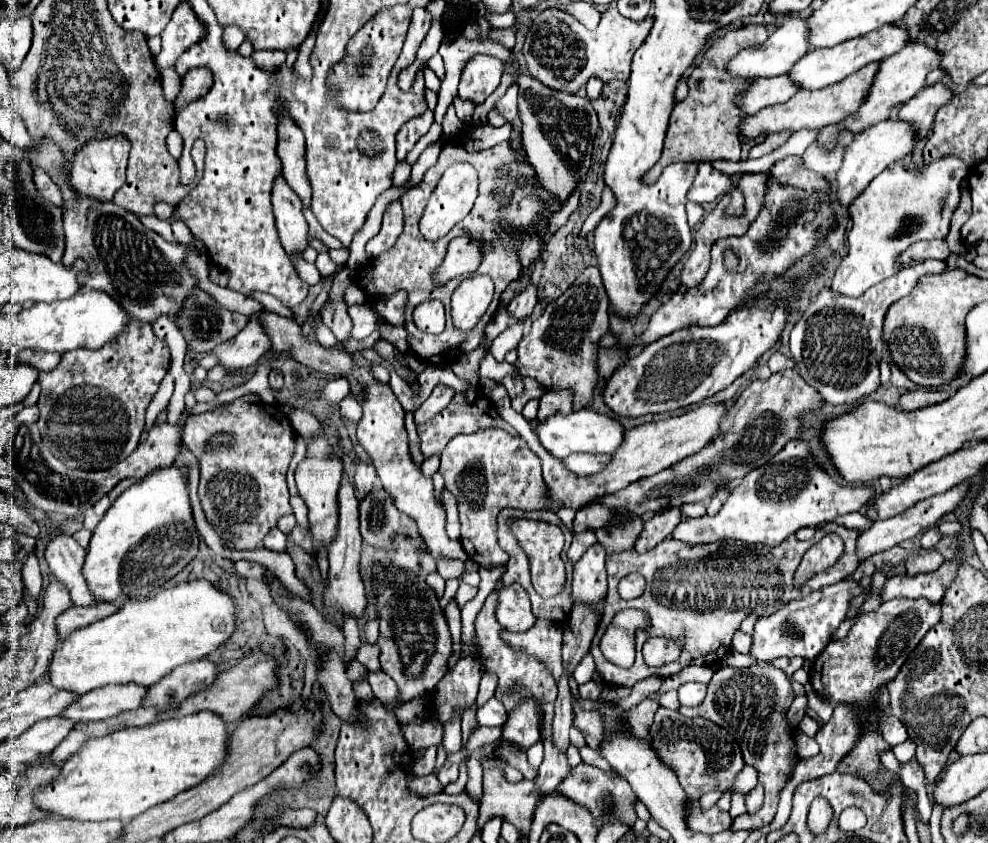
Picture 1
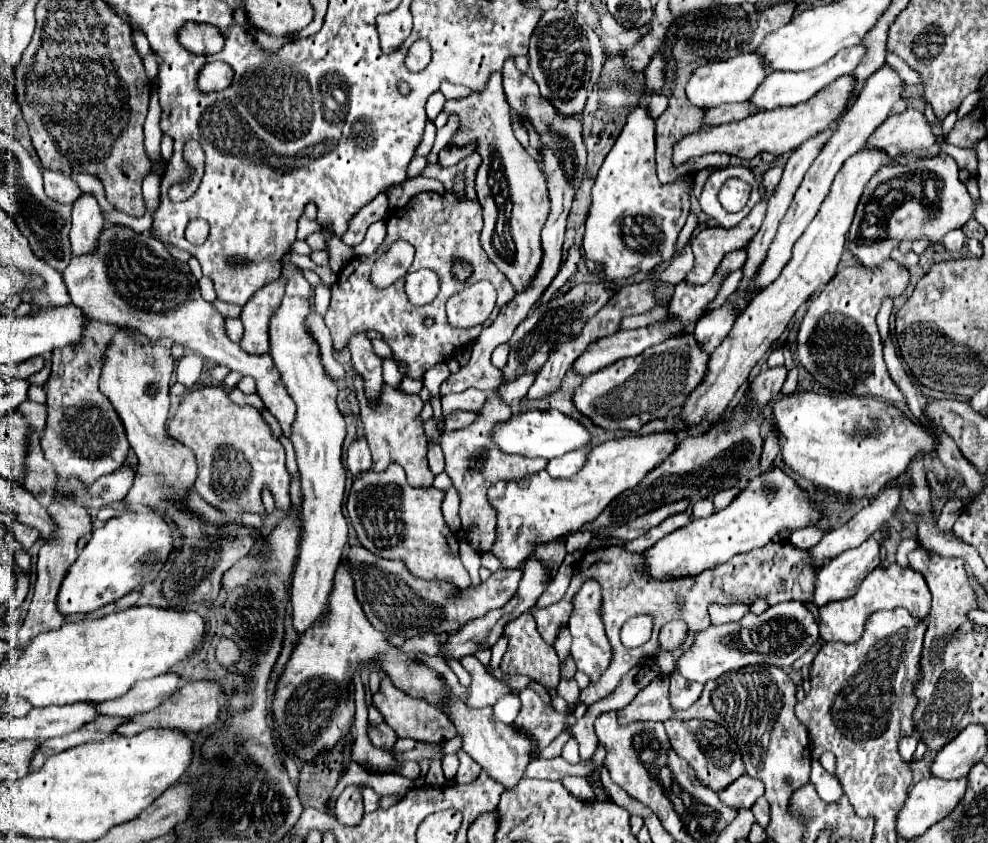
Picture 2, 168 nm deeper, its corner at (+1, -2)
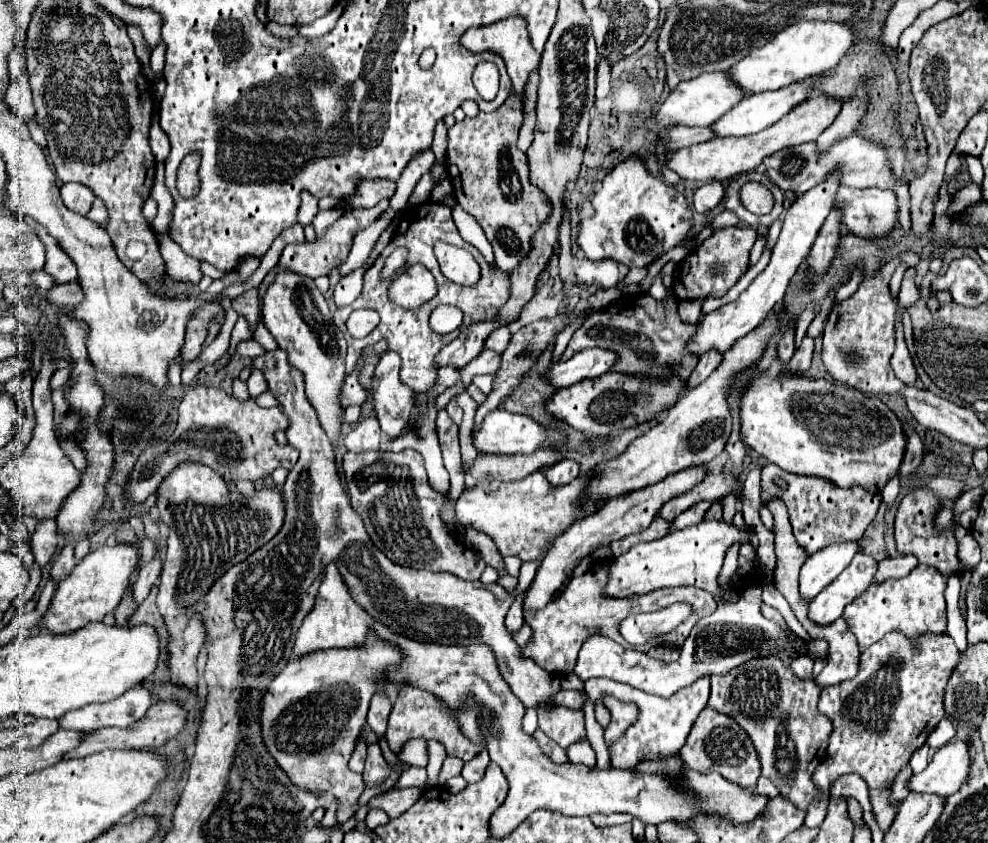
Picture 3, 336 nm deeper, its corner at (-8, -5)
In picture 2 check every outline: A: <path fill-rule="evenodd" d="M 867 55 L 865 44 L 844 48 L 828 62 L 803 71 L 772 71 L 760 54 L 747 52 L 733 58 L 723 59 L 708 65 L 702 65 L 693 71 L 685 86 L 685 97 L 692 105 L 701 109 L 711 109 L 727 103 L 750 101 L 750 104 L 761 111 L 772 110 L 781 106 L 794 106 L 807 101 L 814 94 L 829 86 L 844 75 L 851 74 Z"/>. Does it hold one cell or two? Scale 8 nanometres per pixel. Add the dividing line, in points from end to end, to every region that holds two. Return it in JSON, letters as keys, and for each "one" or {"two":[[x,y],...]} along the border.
{"A":{"two":[[772,72],[756,87],[749,100]]}}

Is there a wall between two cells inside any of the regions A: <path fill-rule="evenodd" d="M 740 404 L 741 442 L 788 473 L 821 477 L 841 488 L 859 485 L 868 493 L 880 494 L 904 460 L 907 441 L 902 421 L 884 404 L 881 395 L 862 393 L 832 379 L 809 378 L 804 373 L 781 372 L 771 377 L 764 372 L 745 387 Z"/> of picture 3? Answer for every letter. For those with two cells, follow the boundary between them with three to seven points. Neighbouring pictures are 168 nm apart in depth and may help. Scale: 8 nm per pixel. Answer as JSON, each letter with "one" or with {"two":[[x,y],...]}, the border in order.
{"A":"one"}

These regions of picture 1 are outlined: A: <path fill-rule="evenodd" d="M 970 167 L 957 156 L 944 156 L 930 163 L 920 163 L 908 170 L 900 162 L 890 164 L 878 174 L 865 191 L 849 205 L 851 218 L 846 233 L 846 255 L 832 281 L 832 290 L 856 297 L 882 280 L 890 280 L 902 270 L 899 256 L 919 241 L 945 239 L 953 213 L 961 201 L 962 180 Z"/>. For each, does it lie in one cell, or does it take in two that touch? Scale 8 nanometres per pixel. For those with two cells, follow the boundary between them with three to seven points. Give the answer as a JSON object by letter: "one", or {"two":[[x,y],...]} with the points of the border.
{"A":"one"}

